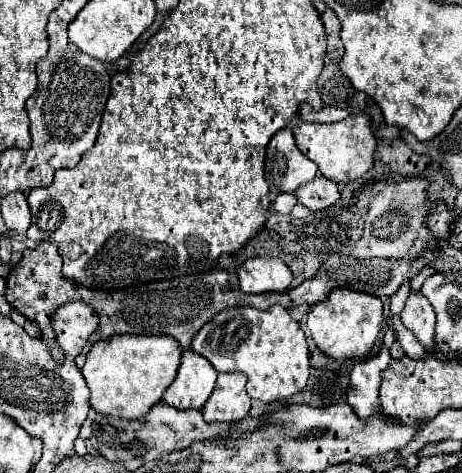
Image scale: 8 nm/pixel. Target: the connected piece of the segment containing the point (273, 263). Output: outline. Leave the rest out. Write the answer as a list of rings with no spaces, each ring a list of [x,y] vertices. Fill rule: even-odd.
[[[251,257],[237,273],[243,293],[287,291],[293,281],[291,269],[279,257]]]

